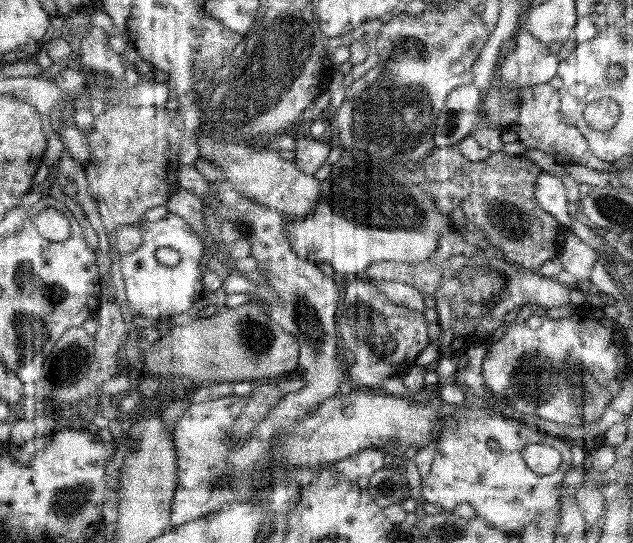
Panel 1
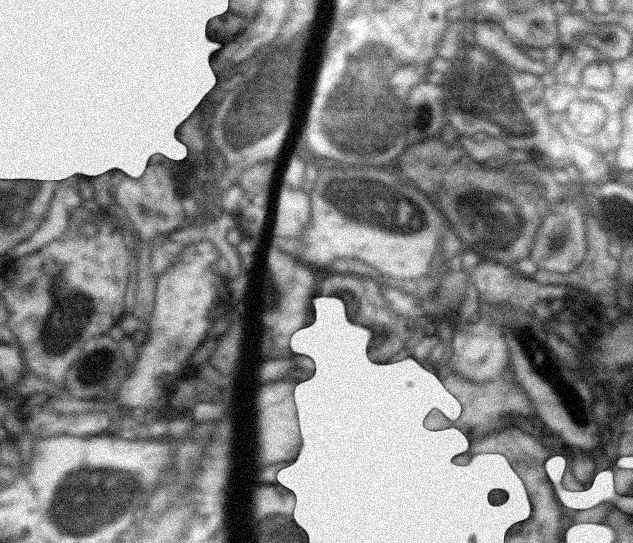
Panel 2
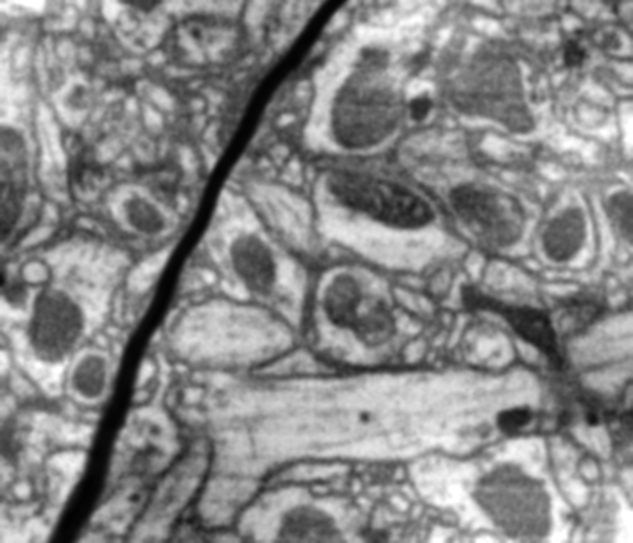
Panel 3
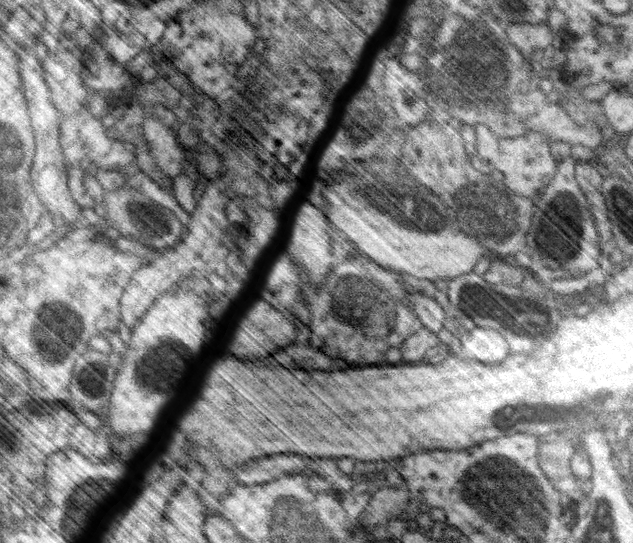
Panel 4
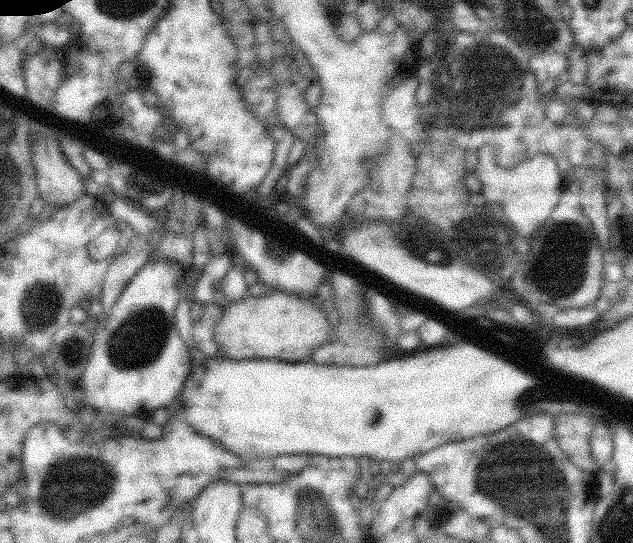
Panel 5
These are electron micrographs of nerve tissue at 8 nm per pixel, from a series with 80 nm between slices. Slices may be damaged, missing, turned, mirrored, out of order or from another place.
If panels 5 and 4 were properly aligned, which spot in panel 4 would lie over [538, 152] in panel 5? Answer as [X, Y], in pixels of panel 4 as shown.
[529, 125]

